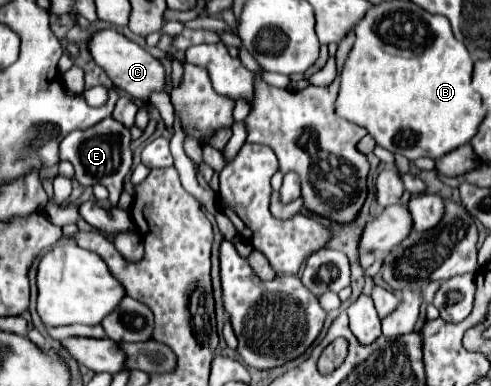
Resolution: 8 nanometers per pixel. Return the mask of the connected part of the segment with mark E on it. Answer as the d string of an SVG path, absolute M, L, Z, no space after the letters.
M105 118L101 124L91 126L89 130L77 130L67 138L63 138L59 146L59 158L73 164L75 178L83 188L93 184L103 184L109 190L111 204L115 206L123 188L123 180L131 170L133 154L129 150L129 142L131 142L129 130L115 118Z

